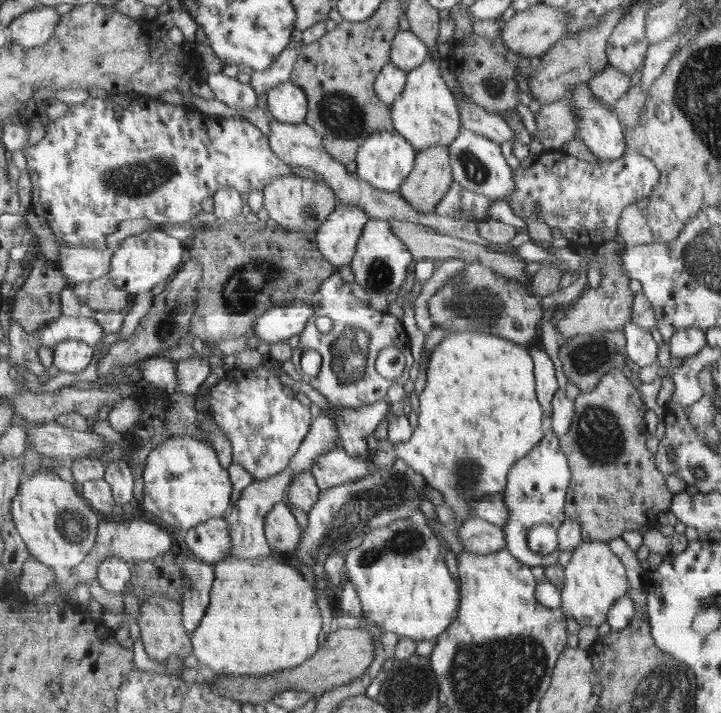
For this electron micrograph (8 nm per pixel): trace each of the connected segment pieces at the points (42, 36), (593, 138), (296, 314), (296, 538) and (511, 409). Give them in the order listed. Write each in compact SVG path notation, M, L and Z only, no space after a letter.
M42 5L11 21L7 27L7 34L25 48L39 47L49 42L61 18L55 6Z
M588 82L577 83L575 89L572 90L572 94L567 97L572 97L575 100L575 106L577 106L578 138L590 149L593 155L603 161L614 161L628 152L623 126L617 118L617 113L608 105L603 105L601 101L595 99L595 94Z
M295 302L287 308L273 308L257 321L252 334L265 343L275 344L300 336L313 315L309 302Z
M283 501L277 503L266 516L266 537L269 545L280 554L294 552L300 544L303 530L295 520L291 508Z
M454 332L444 338L435 349L431 360L428 364L427 382L426 387L420 394L420 412L418 414L418 424L414 428L414 433L411 435L409 441L397 443L393 445L389 439L377 440L373 434L367 436L367 448L372 451L380 450L387 454L393 455L395 458L401 458L414 468L419 474L425 476L428 485L435 490L441 492L444 503L447 506L451 506L451 510L455 513L455 522L452 526L461 528L467 520L474 517L473 504L475 500L481 500L485 496L491 496L491 494L505 494L507 492L507 484L509 484L509 475L511 468L514 468L518 464L519 460L529 455L534 448L538 447L538 444L542 442L543 436L546 435L547 428L544 416L544 410L538 400L536 376L535 376L535 363L534 357L531 356L528 346L517 344L513 341L503 339L499 336L482 333L467 333L467 332Z

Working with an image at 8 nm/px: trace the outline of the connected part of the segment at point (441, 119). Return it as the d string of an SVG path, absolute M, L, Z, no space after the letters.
M430 58L408 73L403 95L395 100L391 110L395 129L409 140L418 152L423 152L437 144L449 146L462 130L457 99L442 74L440 60Z

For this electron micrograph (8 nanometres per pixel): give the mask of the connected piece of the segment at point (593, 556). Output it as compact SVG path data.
M589 541L576 548L565 567L565 587L562 588L561 607L580 626L598 627L607 623L611 607L630 590L627 570L619 560L619 556L611 552L607 542Z

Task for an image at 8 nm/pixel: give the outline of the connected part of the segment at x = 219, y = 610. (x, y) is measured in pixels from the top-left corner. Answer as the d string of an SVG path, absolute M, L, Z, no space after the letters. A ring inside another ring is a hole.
M278 555L263 559L229 557L222 560L215 565L214 587L207 614L199 628L190 634L199 665L209 667L216 674L239 676L285 672L301 666L319 650L319 636L323 632L323 618L315 592L312 579L297 566L282 563Z

